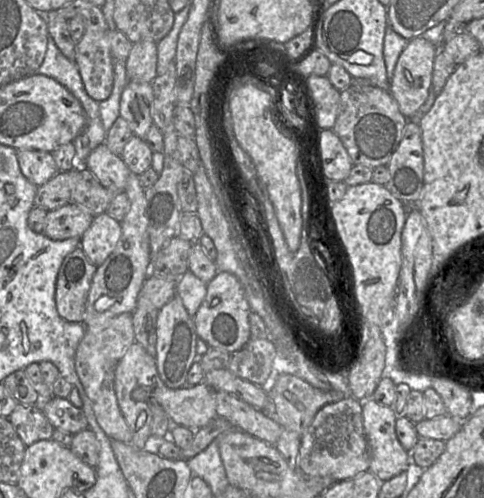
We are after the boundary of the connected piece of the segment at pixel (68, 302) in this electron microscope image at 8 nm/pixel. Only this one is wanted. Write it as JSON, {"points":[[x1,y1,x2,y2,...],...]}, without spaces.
{"points":[[80,246,65,256,55,288,56,310,61,318,69,322,84,321,87,296,96,269]]}

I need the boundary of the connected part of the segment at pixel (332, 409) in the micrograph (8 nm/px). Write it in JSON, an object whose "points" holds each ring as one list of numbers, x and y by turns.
{"points":[[346,397,341,401,326,404,317,412,301,437,298,470,303,476,332,478,335,482,340,482,369,470,371,456,363,426,362,402,354,397]]}

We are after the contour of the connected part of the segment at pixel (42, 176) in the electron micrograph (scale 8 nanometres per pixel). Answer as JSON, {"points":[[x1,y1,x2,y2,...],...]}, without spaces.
{"points":[[17,150,17,159,21,173,37,187,48,182,59,172,50,152]]}

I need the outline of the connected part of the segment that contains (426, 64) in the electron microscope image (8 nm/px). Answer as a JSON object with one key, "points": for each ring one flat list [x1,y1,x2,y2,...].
{"points":[[419,36,409,40,397,60,390,81,390,93,407,119,428,98,437,53,438,47]]}

